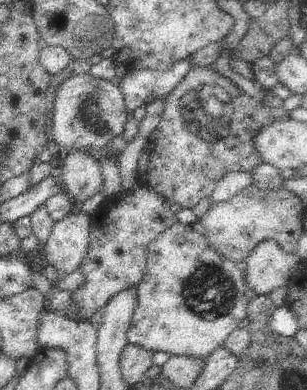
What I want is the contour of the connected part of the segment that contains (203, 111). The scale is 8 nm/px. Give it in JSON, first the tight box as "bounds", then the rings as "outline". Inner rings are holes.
{"bounds":[137,66,290,208],"outline":[[[191,66],[187,76],[171,90],[164,99],[164,112],[161,121],[151,132],[148,144],[145,144],[137,162],[138,181],[140,186],[153,190],[167,203],[177,203],[181,208],[194,208],[203,198],[209,197],[218,183],[229,172],[249,172],[257,168],[263,160],[255,150],[255,134],[281,120],[290,118],[290,113],[284,107],[267,106],[258,98],[251,98],[233,83],[230,78],[212,69],[211,66]],[[221,150],[229,152],[221,158]]]}

